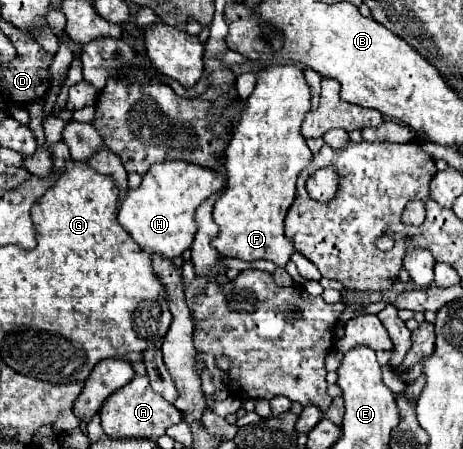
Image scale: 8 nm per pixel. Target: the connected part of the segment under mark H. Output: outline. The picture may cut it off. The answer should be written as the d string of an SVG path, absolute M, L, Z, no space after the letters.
M163 162L155 164L142 177L141 184L135 190L129 190L121 208L119 224L129 232L129 236L143 250L163 254L165 258L181 256L193 242L195 210L211 196L223 190L223 178L215 170L195 166L191 162Z

